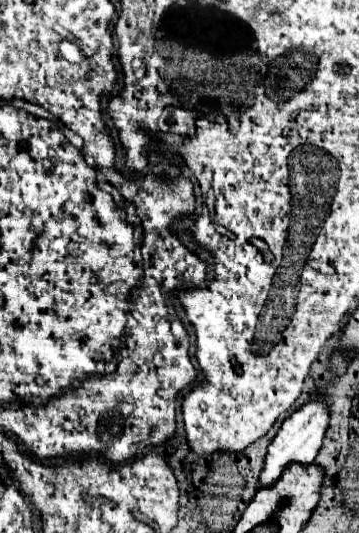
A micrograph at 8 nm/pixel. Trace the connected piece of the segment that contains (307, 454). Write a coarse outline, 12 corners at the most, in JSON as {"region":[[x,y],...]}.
{"region":[[325,403],[297,409],[271,441],[257,487],[311,465],[329,423]]}

